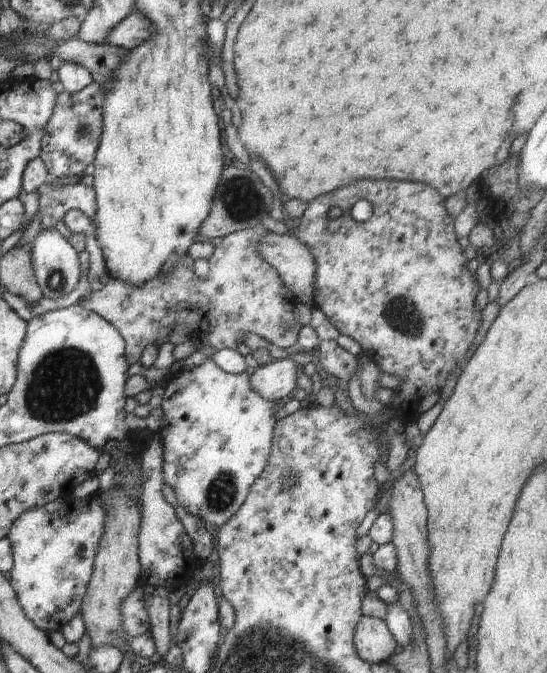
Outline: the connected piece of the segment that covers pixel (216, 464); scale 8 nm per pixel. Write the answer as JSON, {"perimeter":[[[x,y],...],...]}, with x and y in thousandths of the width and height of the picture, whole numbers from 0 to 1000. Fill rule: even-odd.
{"perimeter":[[[388,535],[351,550],[336,550],[307,560],[298,572],[298,627],[289,645],[300,663],[300,716],[318,728],[329,752],[344,764],[366,770],[377,788],[391,796],[399,785],[406,785],[424,767],[431,767],[431,761],[453,740],[457,722],[483,701],[497,672],[499,636],[506,626],[501,615],[514,605],[514,599],[479,591],[457,574],[457,559],[442,551],[441,545],[428,556],[420,556],[402,550]]]}

